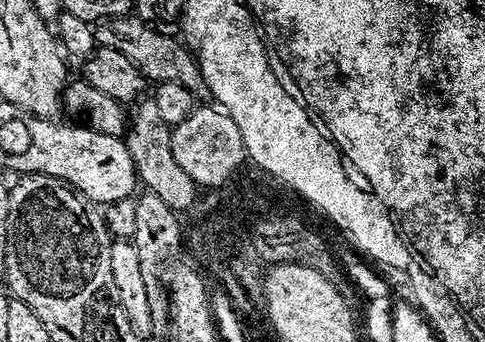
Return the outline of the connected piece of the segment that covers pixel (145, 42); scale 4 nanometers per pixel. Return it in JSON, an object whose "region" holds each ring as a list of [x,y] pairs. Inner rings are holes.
{"region":[[[135,16],[103,19],[95,27],[95,31],[99,45],[106,48],[118,48],[122,56],[134,60],[134,64],[144,73],[149,83],[173,82],[182,84],[182,88],[190,88],[194,92],[205,89],[204,76],[196,62],[196,55],[179,37],[160,34],[153,26],[148,26],[141,18]]]}

